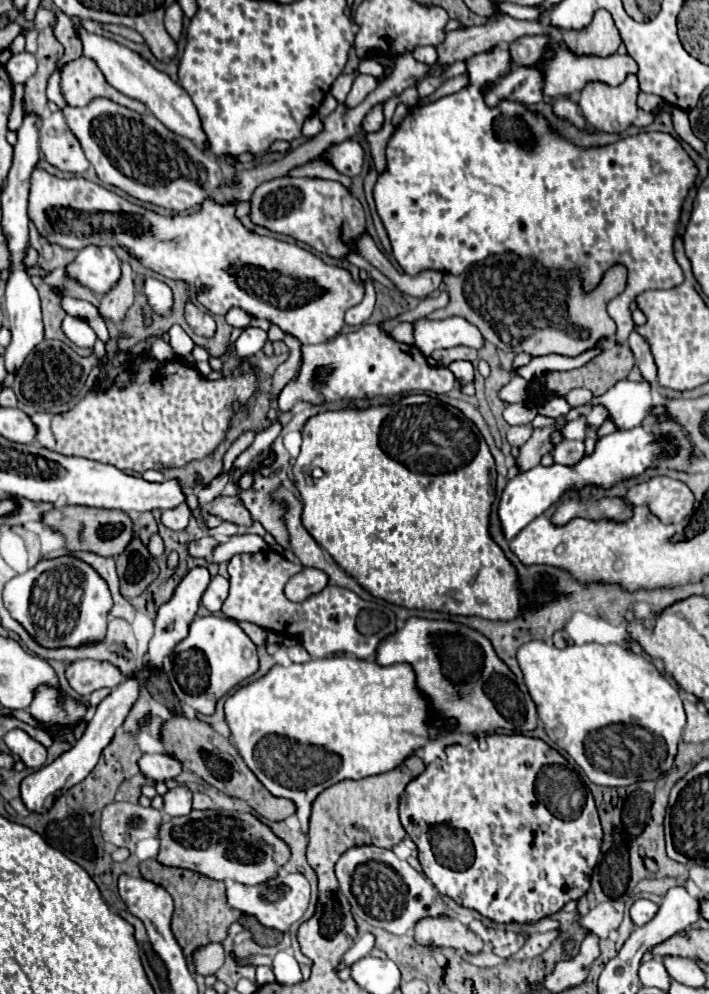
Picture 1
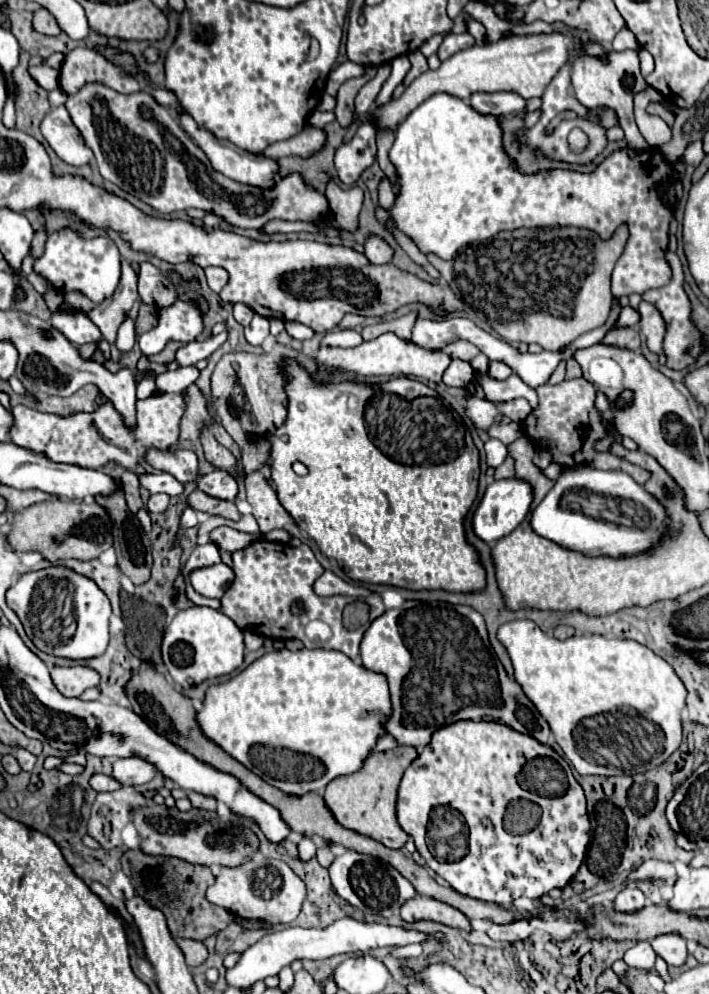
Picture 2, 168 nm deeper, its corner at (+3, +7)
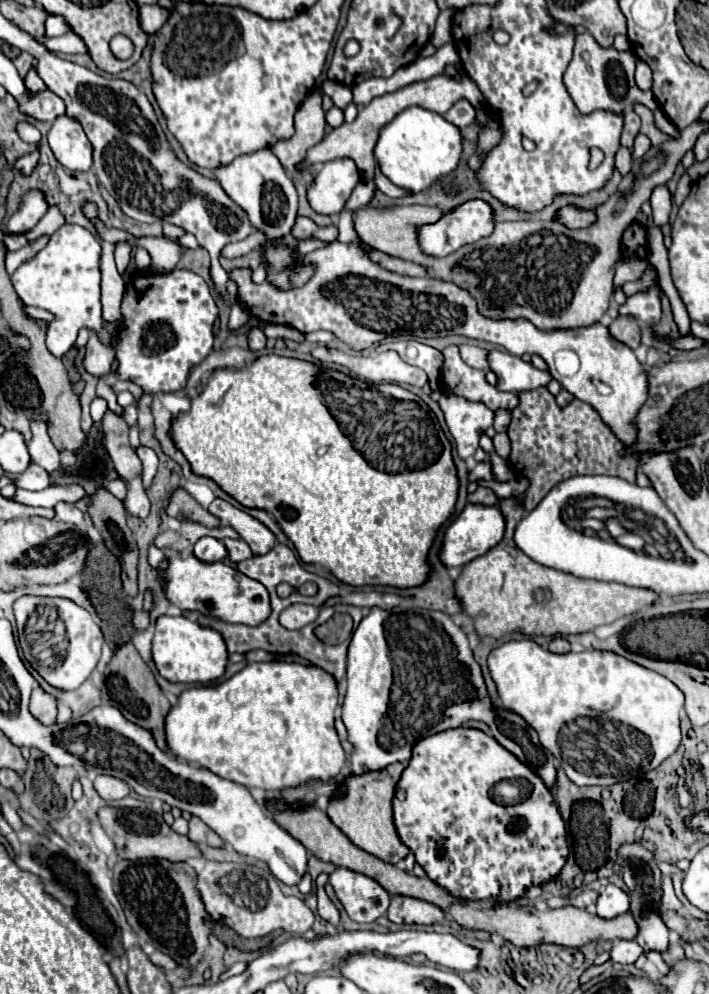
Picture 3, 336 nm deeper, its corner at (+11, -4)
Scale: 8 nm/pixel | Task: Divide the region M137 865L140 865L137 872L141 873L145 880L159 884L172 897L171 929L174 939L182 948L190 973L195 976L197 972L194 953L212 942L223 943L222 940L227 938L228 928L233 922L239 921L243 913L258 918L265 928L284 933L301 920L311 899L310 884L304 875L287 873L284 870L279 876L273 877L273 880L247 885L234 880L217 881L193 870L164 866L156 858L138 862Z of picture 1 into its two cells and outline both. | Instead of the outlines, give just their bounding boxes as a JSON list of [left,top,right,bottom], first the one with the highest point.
[[137,858,243,976],[225,870,310,932]]

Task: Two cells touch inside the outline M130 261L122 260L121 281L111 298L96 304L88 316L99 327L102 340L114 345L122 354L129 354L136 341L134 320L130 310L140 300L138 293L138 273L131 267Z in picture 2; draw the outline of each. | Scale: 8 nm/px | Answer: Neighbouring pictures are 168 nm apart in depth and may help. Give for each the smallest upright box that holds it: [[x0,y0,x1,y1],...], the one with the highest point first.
[[88,260,140,346],[115,312,136,354]]

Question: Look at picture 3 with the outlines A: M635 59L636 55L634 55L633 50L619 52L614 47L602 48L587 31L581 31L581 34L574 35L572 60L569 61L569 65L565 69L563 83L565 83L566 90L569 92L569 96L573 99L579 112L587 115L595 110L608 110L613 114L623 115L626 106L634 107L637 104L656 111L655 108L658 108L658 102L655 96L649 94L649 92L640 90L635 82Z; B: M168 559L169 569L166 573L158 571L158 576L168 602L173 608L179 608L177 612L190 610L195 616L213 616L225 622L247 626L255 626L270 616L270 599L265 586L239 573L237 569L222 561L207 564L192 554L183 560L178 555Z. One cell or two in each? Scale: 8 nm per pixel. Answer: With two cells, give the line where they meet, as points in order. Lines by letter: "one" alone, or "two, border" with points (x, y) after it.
A: one
B: one

